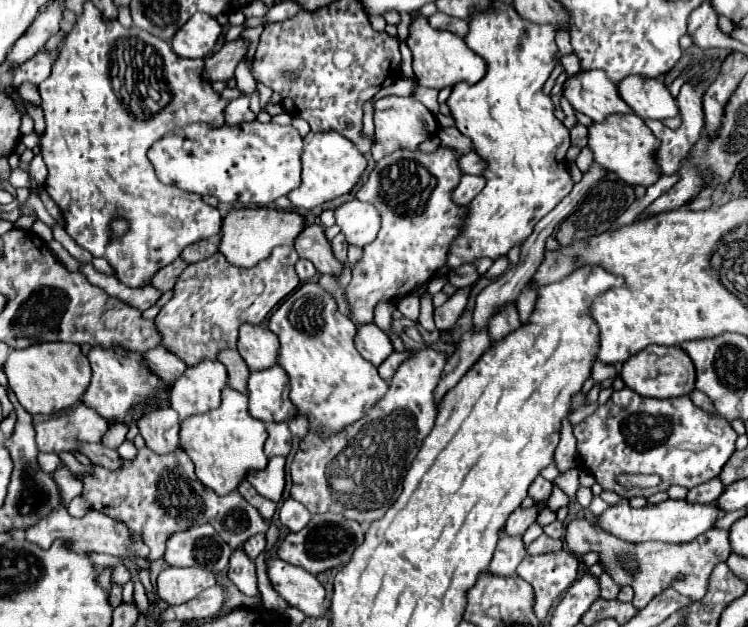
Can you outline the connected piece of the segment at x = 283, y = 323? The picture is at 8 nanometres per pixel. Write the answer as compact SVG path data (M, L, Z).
M315 280L305 282L301 288L297 288L283 300L283 304L269 318L269 330L273 330L273 334L277 334L281 342L279 366L289 374L289 398L297 406L299 414L309 416L311 428L323 428L325 434L335 434L347 424L353 424L357 418L361 418L369 406L373 406L385 396L387 382L381 380L377 368L371 362L367 362L355 348L357 326L339 312L335 298L327 290L323 290Z

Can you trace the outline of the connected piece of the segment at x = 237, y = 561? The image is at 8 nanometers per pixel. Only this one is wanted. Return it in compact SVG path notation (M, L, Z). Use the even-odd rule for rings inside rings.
M241 548L231 552L227 576L247 596L257 596L259 594L257 576L255 576L255 564L253 564L253 560L249 560L249 556Z

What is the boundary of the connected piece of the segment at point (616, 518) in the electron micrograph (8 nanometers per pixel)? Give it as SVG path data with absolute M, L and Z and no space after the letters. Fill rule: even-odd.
M671 500L659 504L645 504L643 508L633 508L629 502L623 502L619 506L607 508L601 516L597 516L597 524L601 530L627 540L631 544L641 544L647 540L661 540L661 542L691 542L699 534L707 532L713 522L717 520L719 510L715 504L691 504L687 500Z

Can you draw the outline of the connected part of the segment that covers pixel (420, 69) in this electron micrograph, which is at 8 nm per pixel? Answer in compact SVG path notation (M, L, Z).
M421 14L413 18L413 22L409 24L407 46L413 52L413 72L419 84L425 88L441 90L445 86L455 86L457 82L463 82L463 80L469 84L475 84L487 72L485 62L473 50L469 50L469 46L461 38L457 38L455 34L449 34L447 30L431 28L427 18Z

